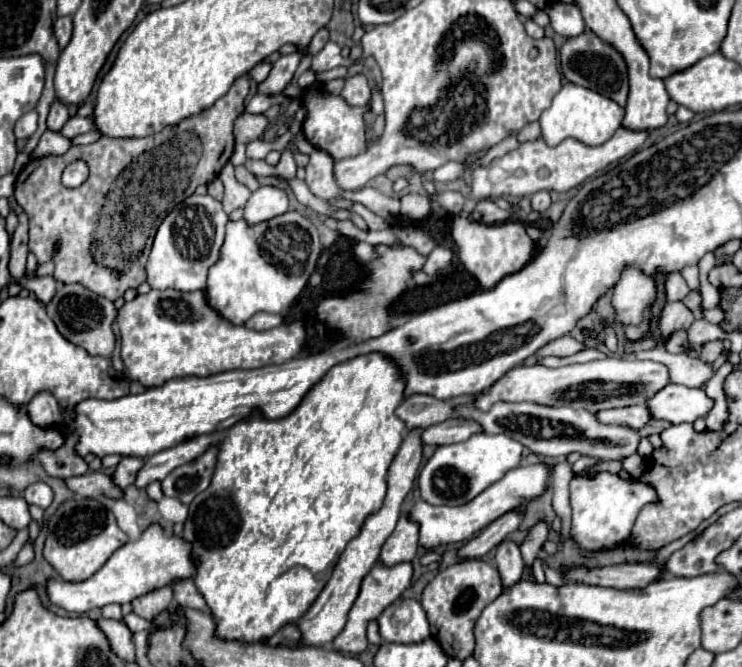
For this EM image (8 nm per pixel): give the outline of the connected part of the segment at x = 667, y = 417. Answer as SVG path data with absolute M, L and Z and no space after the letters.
M668 383L662 391L658 391L654 397L646 401L646 407L650 411L650 417L660 421L670 421L670 423L694 423L698 417L706 417L706 413L712 407L712 399L706 397L704 389L690 389L686 385L676 385Z

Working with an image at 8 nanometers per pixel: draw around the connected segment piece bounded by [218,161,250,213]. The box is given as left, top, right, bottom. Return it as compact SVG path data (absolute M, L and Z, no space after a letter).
M230 161L224 165L224 169L220 171L218 177L224 183L224 199L222 199L224 211L232 213L234 209L244 207L246 201L248 201L248 197L250 197L250 191L248 191L246 185L242 185L242 183L236 181L236 177L234 177L234 165Z

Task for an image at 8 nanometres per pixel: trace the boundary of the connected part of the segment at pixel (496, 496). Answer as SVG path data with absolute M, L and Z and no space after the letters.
M538 463L538 465L528 465L528 467L516 467L512 471L508 471L500 481L496 481L494 485L490 485L486 491L482 491L478 497L474 497L470 503L466 505L458 505L458 507L434 507L426 501L418 501L410 507L408 511L408 519L412 523L418 523L420 527L420 539L418 543L424 549L436 549L440 545L448 545L448 543L460 543L466 541L470 537L474 537L474 533L478 533L480 529L484 529L488 523L492 523L494 519L498 519L500 515L516 509L522 503L532 501L534 497L542 495L544 489L548 485L548 469L546 463Z

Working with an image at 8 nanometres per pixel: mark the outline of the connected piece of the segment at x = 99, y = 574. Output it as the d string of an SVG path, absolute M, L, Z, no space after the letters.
M154 523L142 531L140 539L128 541L112 553L112 557L86 581L68 583L60 577L48 581L48 595L54 605L64 607L66 611L86 613L94 607L104 607L108 603L130 603L136 597L142 597L158 587L174 585L178 579L188 579L194 575L194 559L190 559L190 543L176 535L166 535L164 527Z

